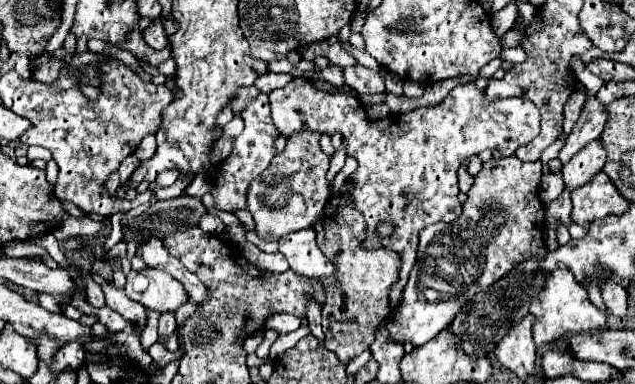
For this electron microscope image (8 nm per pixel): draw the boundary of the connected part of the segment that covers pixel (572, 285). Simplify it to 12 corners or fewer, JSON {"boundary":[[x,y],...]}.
{"boundary":[[568,268],[528,308],[536,346],[600,330],[606,314]]}

